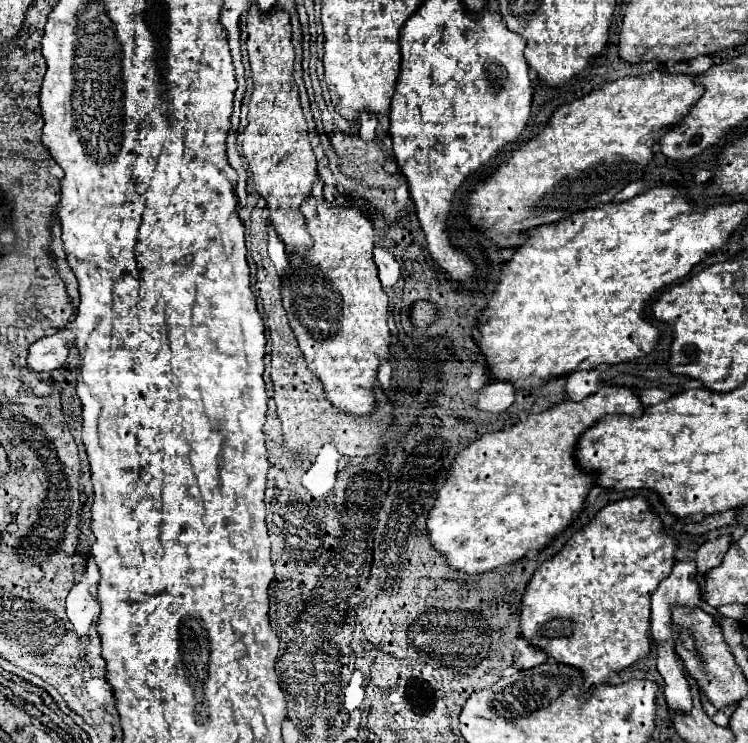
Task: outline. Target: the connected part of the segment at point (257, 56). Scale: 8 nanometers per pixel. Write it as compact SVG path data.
M256 4L250 6L248 10L248 58L252 66L252 78L254 78L254 92L250 98L250 112L248 112L248 126L244 130L244 142L242 142L242 154L248 160L248 168L254 178L254 188L256 192L266 198L268 206L268 220L280 234L282 242L286 248L296 248L304 250L312 246L312 236L306 230L304 216L300 214L300 204L308 196L314 178L316 178L316 158L310 148L308 140L308 130L306 130L306 120L300 108L300 98L298 98L298 86L292 78L292 64L294 64L294 48L292 48L292 26L290 26L290 14L286 10L272 10L272 12L260 12Z

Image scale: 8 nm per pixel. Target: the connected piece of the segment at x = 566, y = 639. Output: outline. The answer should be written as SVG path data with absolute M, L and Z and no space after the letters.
M642 494L638 496L632 496L632 498L624 498L624 500L618 500L618 502L612 502L608 506L604 506L582 530L578 530L576 534L572 534L568 538L568 542L564 544L564 548L552 556L552 560L546 560L542 562L534 576L530 578L528 586L526 586L526 592L522 596L522 608L520 608L520 636L532 644L534 648L542 650L548 658L552 658L554 662L558 664L566 664L566 666L572 666L576 670L582 672L584 676L584 692L592 686L598 686L602 682L608 680L610 674L618 674L622 672L624 668L628 668L630 664L634 664L638 658L646 656L650 652L650 638L648 638L648 626L650 626L650 596L652 592L658 588L658 584L670 574L670 568L674 566L674 552L676 552L678 544L668 538L664 532L662 532L662 522L660 518L650 510L650 504L644 500Z

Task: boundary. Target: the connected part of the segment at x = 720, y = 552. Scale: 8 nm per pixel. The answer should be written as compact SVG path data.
M720 536L720 538L708 540L704 546L700 546L700 550L698 550L698 554L696 554L698 572L700 572L700 574L706 574L706 570L716 568L716 566L722 562L726 550L730 548L730 542L732 542L730 536Z

